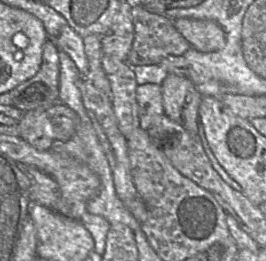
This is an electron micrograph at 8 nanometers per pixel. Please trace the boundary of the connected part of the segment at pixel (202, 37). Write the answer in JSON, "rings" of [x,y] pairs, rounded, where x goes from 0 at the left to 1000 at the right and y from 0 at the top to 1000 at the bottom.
{"rings":[[[688,69],[658,100],[722,180],[763,203],[812,199],[850,169],[838,107],[805,80]]]}

